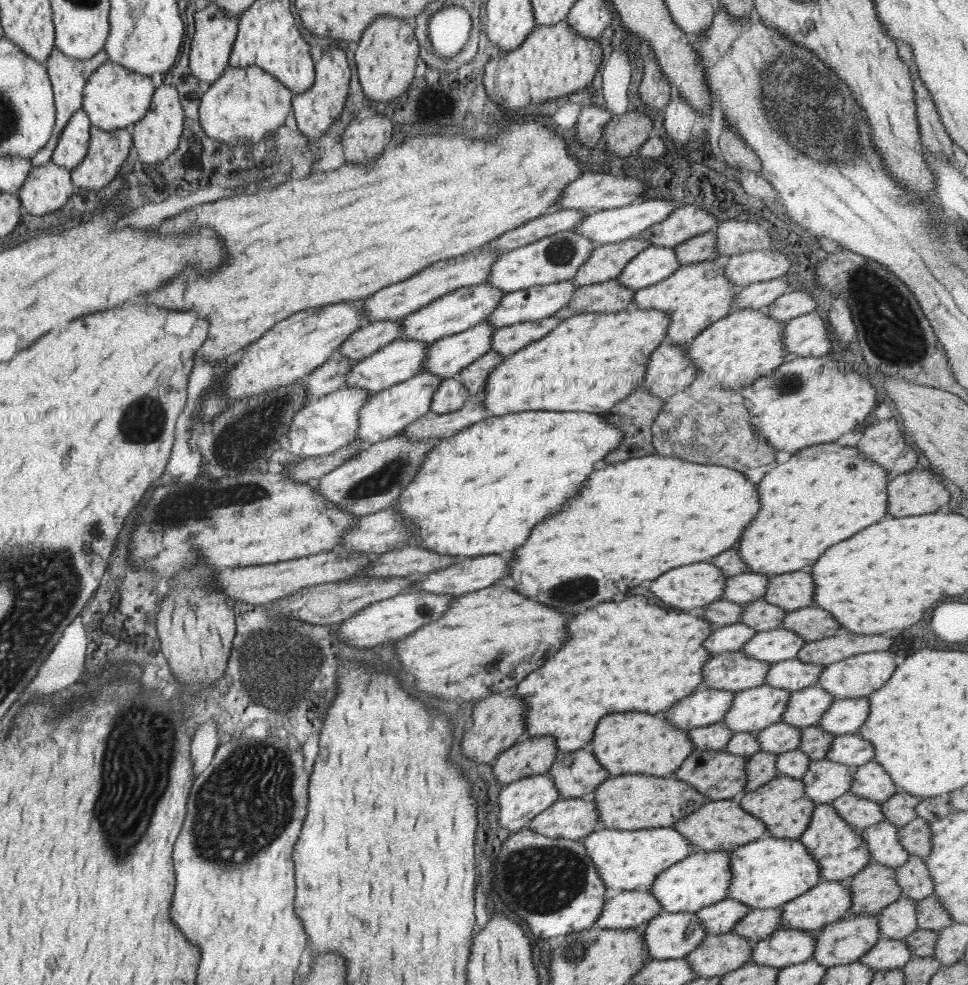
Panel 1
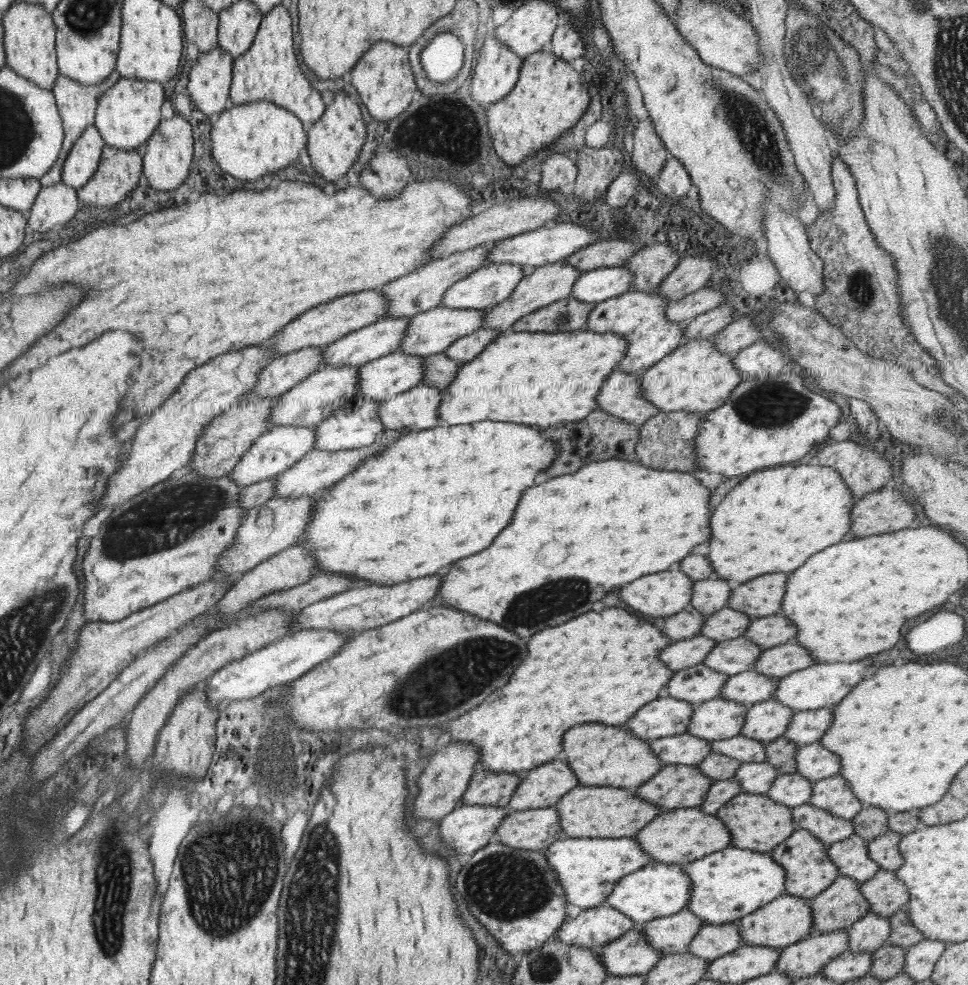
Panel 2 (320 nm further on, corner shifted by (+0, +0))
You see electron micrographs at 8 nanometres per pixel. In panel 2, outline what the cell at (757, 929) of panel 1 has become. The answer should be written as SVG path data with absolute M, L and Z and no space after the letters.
M736 922L725 925L703 925L692 939L687 952L709 961L733 952L743 944Z

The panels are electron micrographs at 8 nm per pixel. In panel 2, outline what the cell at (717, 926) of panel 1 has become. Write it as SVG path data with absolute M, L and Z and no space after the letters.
M686 908L671 914L639 924L645 941L659 956L687 952L693 935L699 932L703 921Z

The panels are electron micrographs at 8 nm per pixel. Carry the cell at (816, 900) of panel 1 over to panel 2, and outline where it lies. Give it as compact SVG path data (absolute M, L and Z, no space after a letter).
M779 895L771 902L758 907L757 910L743 916L736 922L739 936L744 945L783 949L812 934L811 911L807 899Z

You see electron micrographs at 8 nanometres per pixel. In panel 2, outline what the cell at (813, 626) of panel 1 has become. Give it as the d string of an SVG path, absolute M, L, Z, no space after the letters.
M782 614L752 619L744 630L744 637L761 649L792 642L796 636L795 625Z

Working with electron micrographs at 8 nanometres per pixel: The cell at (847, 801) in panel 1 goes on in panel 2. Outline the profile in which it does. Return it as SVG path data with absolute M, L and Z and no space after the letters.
M808 803L791 809L794 830L803 829L811 833L819 842L828 846L853 834L850 819L843 819Z

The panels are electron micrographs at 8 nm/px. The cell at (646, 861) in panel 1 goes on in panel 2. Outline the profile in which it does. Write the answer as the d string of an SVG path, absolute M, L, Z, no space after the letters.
M634 837L621 838L563 838L543 850L548 866L552 868L564 892L566 904L579 908L603 905L615 882L622 876L653 862L644 853Z

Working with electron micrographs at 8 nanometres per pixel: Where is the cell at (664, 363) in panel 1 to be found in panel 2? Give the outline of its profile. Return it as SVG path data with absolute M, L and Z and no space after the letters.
M613 369L600 384L595 395L596 408L638 428L659 412L640 396L638 374Z

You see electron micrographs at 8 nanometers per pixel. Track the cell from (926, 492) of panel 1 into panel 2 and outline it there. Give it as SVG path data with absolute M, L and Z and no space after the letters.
M881 487L853 504L849 512L848 538L882 535L911 526L915 518L913 506L895 491Z

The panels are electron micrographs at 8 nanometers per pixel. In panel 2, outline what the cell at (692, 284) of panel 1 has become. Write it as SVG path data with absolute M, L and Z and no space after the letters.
M627 291L619 296L594 303L594 307L585 317L582 330L591 332L614 332L620 334L626 342L623 358L616 364L619 371L639 374L669 354L683 341L681 322L671 322L664 317L669 300L651 292Z

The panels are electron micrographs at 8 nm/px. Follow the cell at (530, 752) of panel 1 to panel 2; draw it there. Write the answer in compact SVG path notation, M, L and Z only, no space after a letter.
M477 769L460 798L465 805L490 804L504 808L521 779L520 774Z

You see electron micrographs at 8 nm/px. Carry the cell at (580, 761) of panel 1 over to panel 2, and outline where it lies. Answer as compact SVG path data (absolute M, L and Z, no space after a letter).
M562 757L540 764L521 775L519 784L508 800L507 808L513 811L553 806L578 780Z

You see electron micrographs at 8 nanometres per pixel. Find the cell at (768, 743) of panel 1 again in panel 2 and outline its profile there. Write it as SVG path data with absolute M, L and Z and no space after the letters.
M740 734L728 739L708 741L708 745L711 753L734 758L741 763L760 763L764 760L764 743Z

